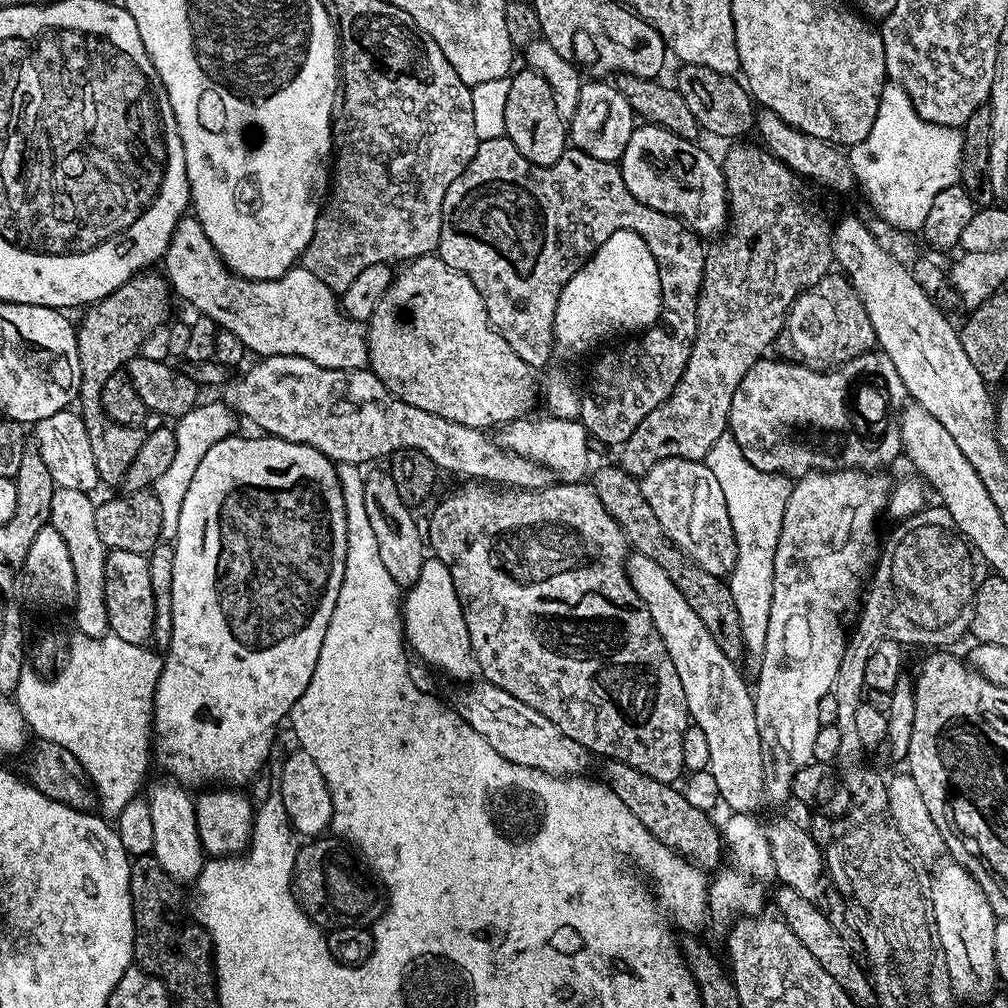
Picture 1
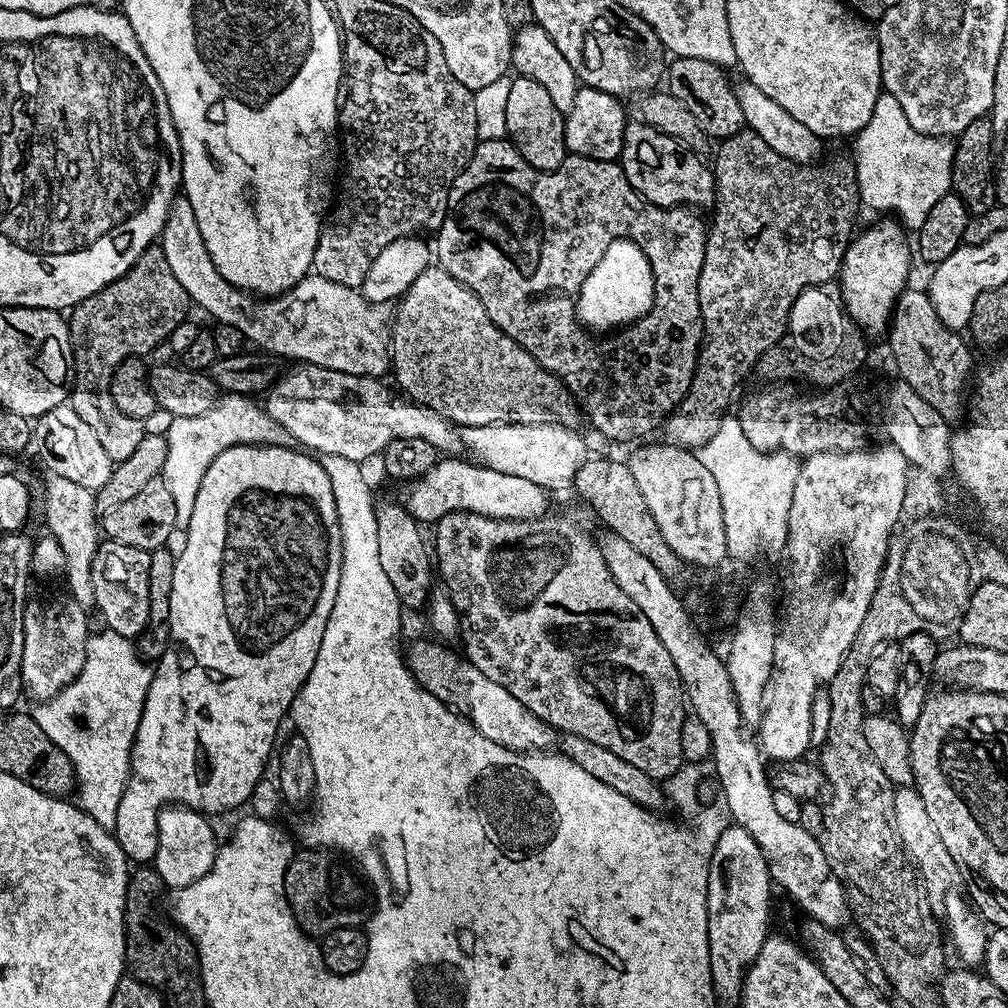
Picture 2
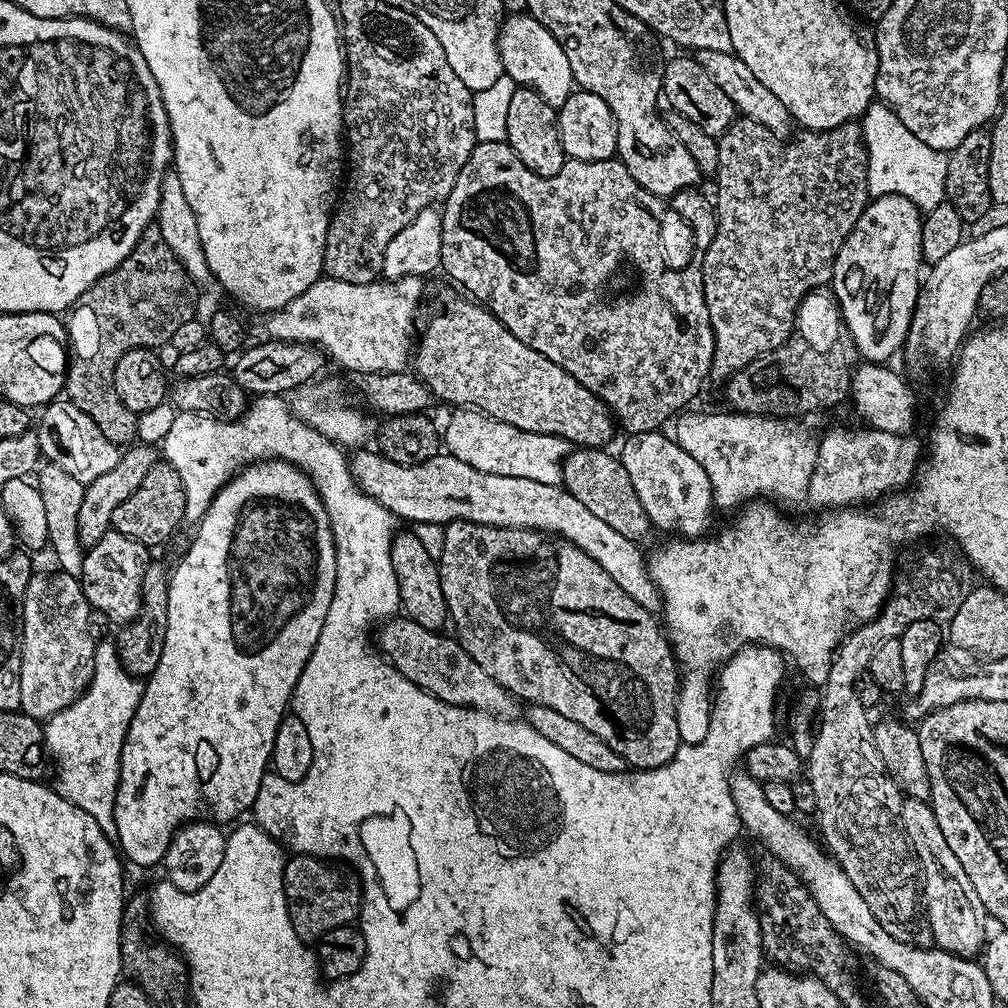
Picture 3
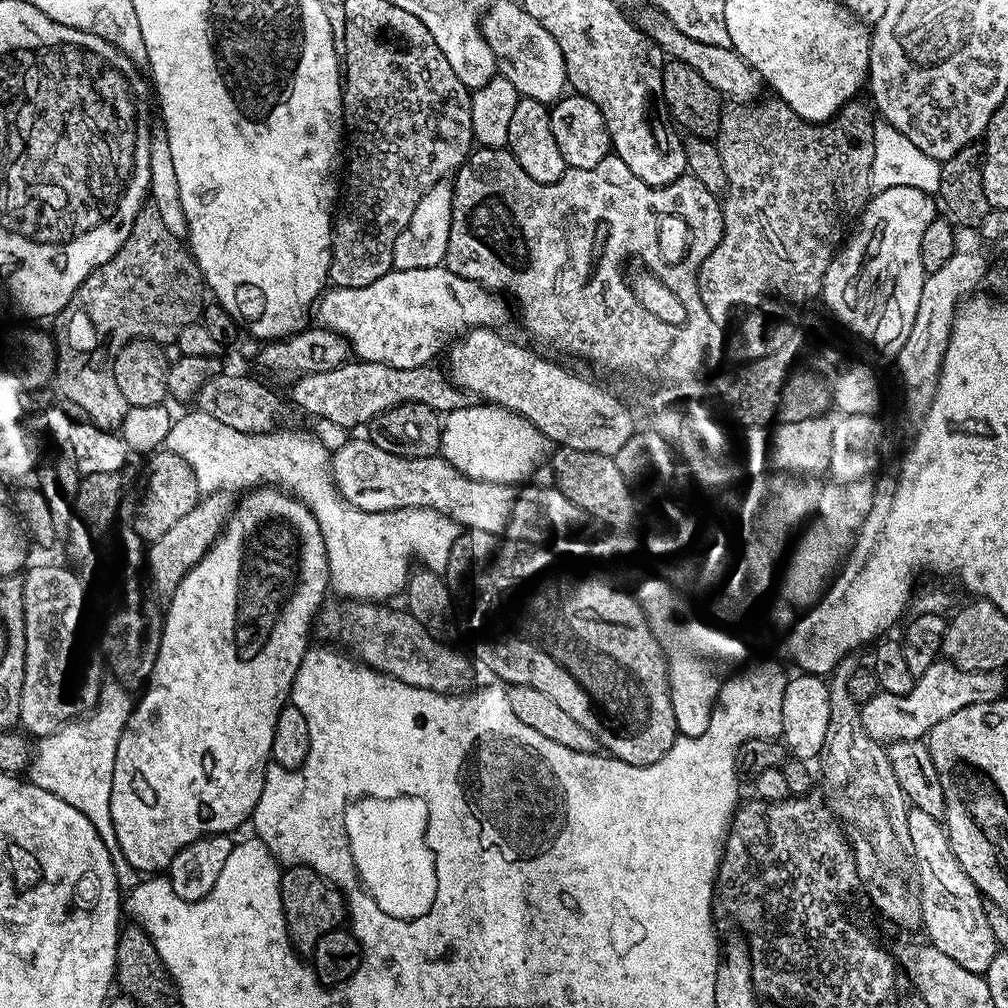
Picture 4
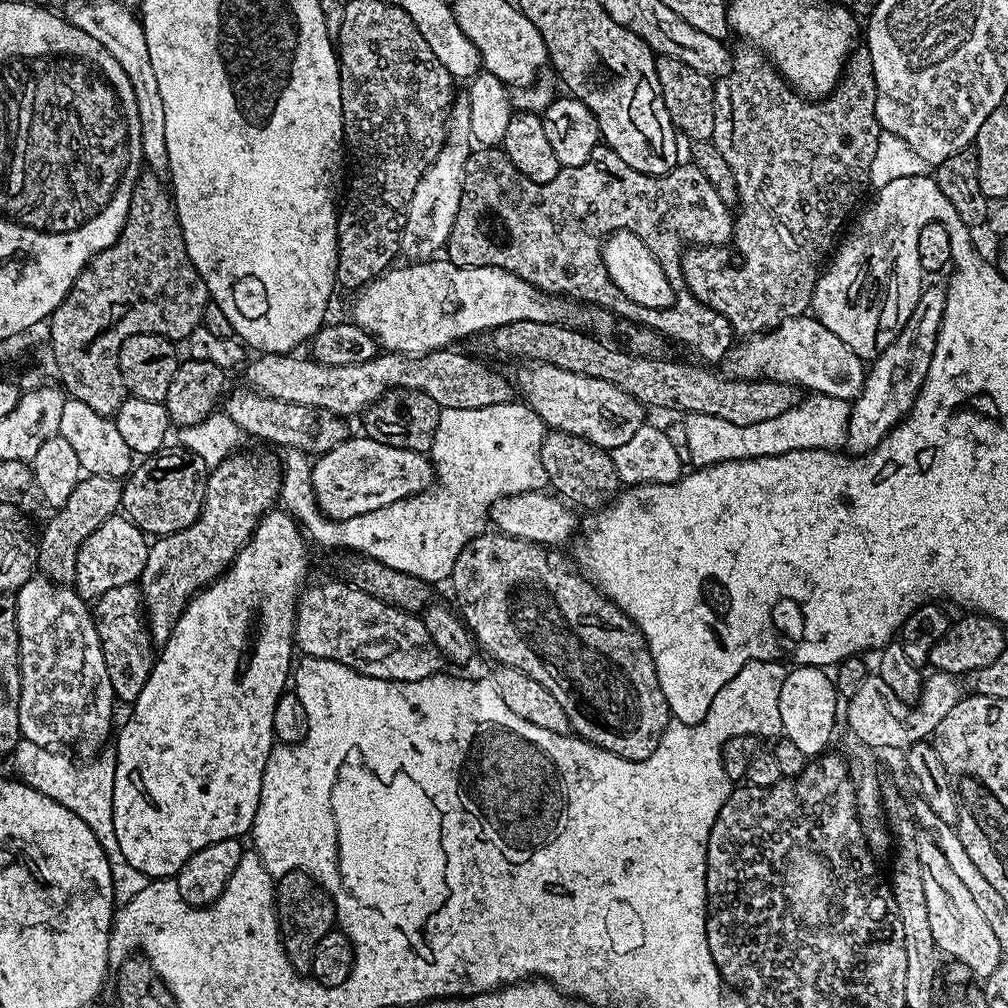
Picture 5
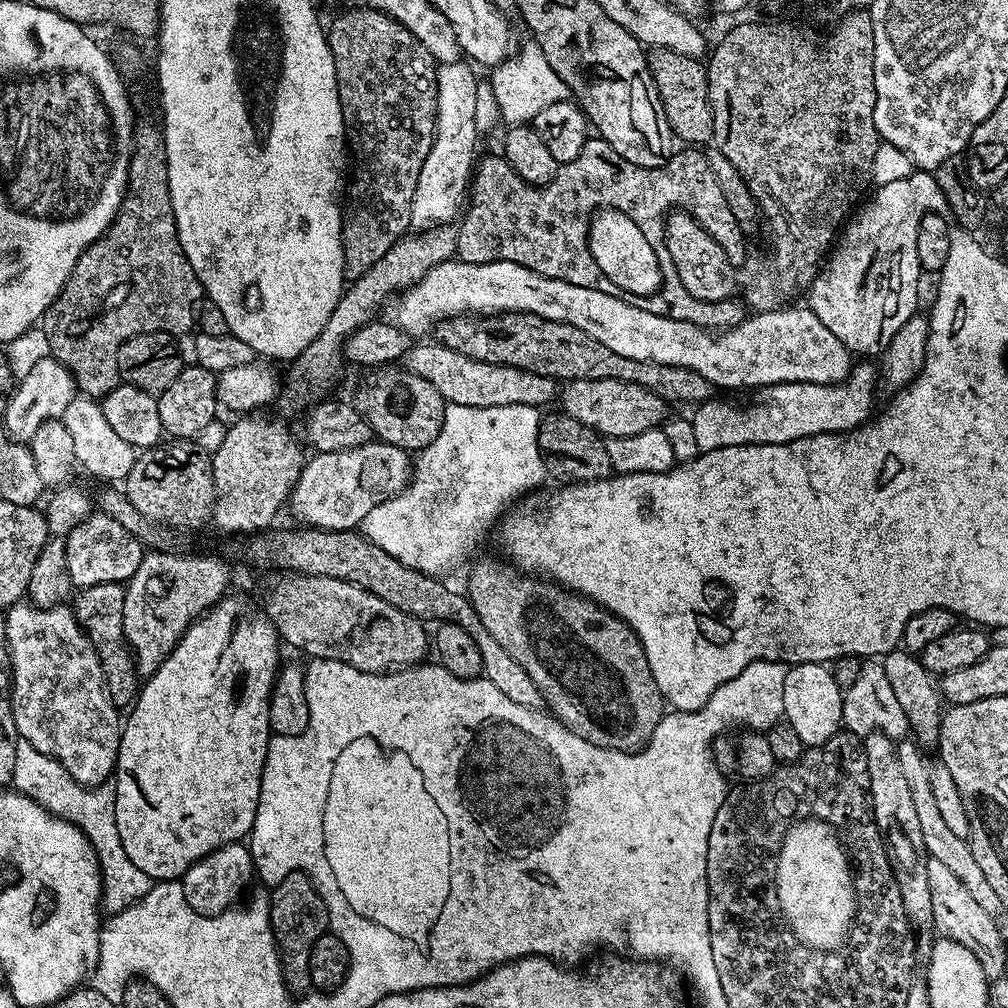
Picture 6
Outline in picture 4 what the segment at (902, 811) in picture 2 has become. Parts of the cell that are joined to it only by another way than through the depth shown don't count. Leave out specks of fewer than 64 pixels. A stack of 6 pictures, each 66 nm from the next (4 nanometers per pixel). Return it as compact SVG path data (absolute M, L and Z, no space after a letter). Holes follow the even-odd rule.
M909 807L908 833L918 877L919 923L924 924L927 943L942 950L946 958L954 958L958 966L966 966L966 970L971 972L987 973L990 962L994 962L998 955L998 945L987 922L986 900L972 879L964 873L958 858L954 858L948 829L934 814L925 814L922 810Z

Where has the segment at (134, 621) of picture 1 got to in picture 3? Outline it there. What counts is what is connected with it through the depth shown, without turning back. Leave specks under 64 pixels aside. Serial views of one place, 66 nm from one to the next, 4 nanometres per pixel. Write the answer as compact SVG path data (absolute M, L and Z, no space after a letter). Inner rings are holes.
M109 530L94 547L87 549L79 574L79 582L88 604L97 613L104 612L116 626L128 624L140 612L140 590L144 587L144 575L148 569L144 560L145 545L126 538L126 534Z

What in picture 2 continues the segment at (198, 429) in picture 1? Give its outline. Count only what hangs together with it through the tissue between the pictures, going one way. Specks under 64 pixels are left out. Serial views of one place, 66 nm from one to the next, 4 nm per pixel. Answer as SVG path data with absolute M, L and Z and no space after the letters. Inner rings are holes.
M229 392L221 395L216 404L206 414L198 414L194 418L173 416L170 422L168 449L166 450L166 466L162 473L164 485L170 490L170 498L174 498L174 510L177 517L187 518L194 510L194 498L200 489L202 478L222 450L233 448L239 444L283 444L289 443L290 437L286 429L278 426L274 418L270 418L268 409L256 404L251 395Z

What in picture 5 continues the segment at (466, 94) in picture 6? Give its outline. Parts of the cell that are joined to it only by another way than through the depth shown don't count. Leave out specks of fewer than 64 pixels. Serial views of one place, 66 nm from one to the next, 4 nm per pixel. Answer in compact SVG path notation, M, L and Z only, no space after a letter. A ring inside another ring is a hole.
M460 98L455 101L450 113L450 127L444 144L438 150L434 162L425 172L420 174L416 185L412 187L410 195L406 200L406 211L404 213L404 228L400 231L400 252L403 259L408 262L419 262L430 260L437 255L436 252L445 247L450 238L450 230L454 230L454 218L458 218L458 202L462 198L462 182L464 181L464 171L468 155L474 151L474 141L470 130L470 106L467 99Z

